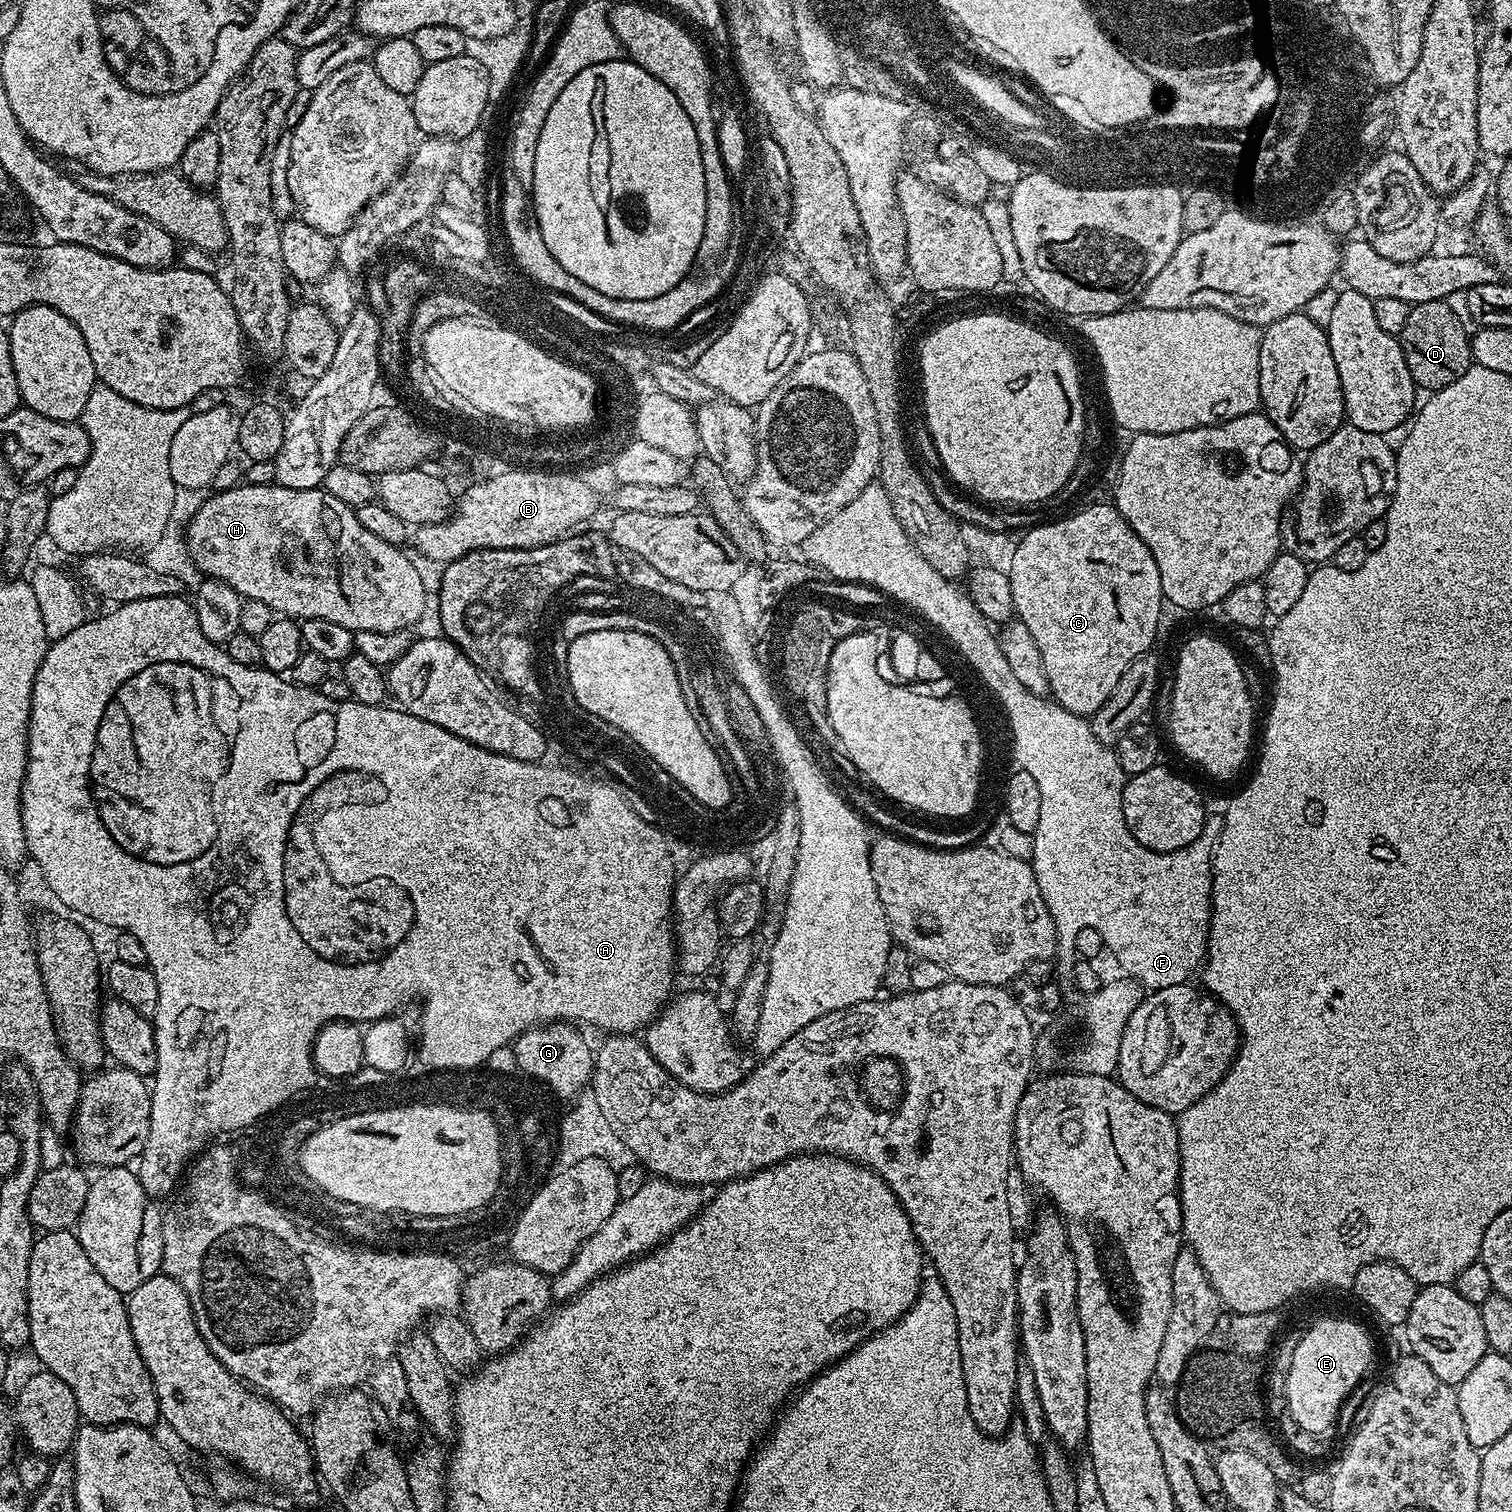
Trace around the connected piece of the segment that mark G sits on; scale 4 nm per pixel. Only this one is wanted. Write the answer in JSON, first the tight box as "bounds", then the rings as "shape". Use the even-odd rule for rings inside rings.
{"bounds":[510,1022,594,1098],"shape":[[[572,1022],[537,1024],[527,1028],[510,1045],[512,1053],[520,1059],[518,1068],[542,1078],[543,1081],[548,1080],[548,1083],[555,1088],[554,1094],[559,1098],[579,1096],[589,1087],[594,1067],[594,1048],[588,1045],[587,1038],[579,1030],[581,1031]]]}

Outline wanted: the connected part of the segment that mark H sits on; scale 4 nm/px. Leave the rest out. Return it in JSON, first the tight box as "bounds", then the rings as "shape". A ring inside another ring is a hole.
{"bounds":[186,482,428,633],"shape":[[[244,482],[225,492],[213,491],[186,525],[186,541],[188,557],[201,577],[228,584],[244,600],[266,602],[266,606],[270,606],[273,613],[284,618],[295,618],[300,622],[310,618],[322,618],[326,622],[338,622],[338,626],[346,626],[354,633],[403,632],[411,629],[411,624],[419,622],[420,615],[424,612],[424,603],[428,600],[427,594],[424,593],[424,580],[404,550],[390,542],[382,542],[382,538],[370,534],[370,530],[366,530],[366,526],[358,522],[353,508],[346,506],[346,502],[338,502],[338,498],[334,498],[334,494],[325,492],[323,487],[294,490],[277,483],[254,485]]]}

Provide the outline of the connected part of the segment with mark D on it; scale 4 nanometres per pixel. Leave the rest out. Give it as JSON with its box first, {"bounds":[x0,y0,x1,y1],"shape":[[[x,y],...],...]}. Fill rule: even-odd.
{"bounds":[1398,299,1474,393],"shape":[[[1443,299],[1411,305],[1406,326],[1402,326],[1398,337],[1412,381],[1417,389],[1428,388],[1429,393],[1450,386],[1450,382],[1458,382],[1458,378],[1462,378],[1462,374],[1466,374],[1466,370],[1474,363],[1469,329],[1464,329],[1459,314],[1450,304]]]}

